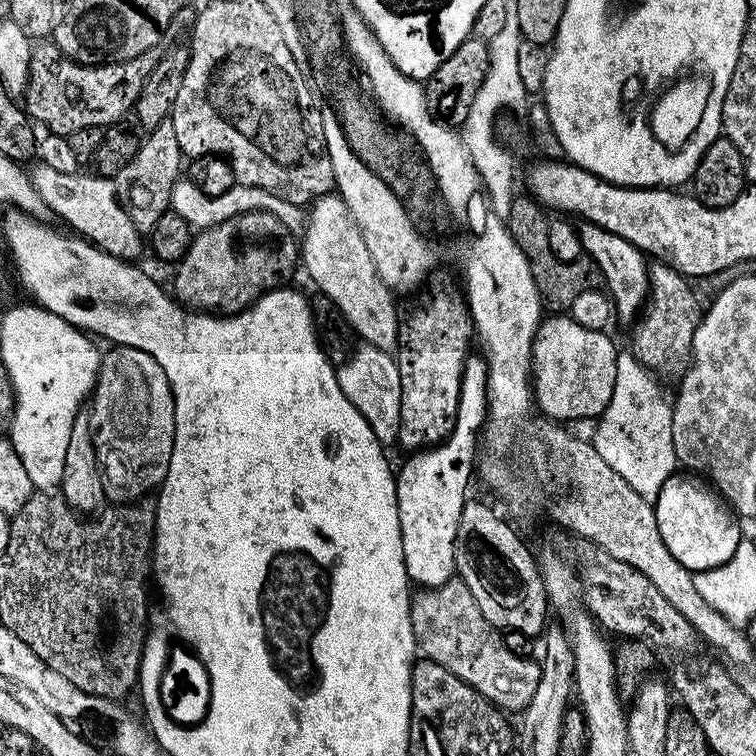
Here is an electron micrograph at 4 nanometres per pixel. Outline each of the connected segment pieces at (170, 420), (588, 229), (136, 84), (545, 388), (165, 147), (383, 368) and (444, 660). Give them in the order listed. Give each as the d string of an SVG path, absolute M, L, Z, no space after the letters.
M125 344L112 346L109 349L109 352L105 351L100 357L100 373L96 375L96 384L90 397L88 421L92 427L92 437L94 438L94 454L98 454L98 466L102 474L102 490L105 501L112 504L130 504L143 501L147 497L144 496L147 492L155 493L159 489L160 483L166 478L166 470L170 470L170 454L174 454L174 430L176 429L174 394L162 366L158 366L158 362L154 362L154 358L146 350L138 350Z
M587 222L579 225L583 255L591 263L602 270L606 291L612 297L612 310L617 321L635 321L648 302L648 266L645 253L639 252L626 238L618 238L618 234L610 234L610 230L602 230L602 226Z
M40 42L33 47L32 61L28 71L28 89L24 91L22 97L23 107L29 117L41 129L47 130L54 136L69 136L74 134L74 130L86 130L87 128L99 128L101 130L119 124L125 119L124 116L133 111L146 86L146 80L158 66L158 62L164 56L165 49L157 46L146 50L146 54L138 54L138 58L130 58L122 62L113 64L79 64L77 60L72 60L54 42Z
M552 314L541 323L534 345L534 400L556 422L598 418L614 394L618 347L607 331L586 330L568 314Z
M169 118L164 120L162 125L149 131L141 141L138 154L114 177L116 196L126 208L135 228L142 234L150 234L162 214L169 211L170 194L181 177L183 166L184 155L178 138L175 137L174 122Z
M363 342L357 345L352 357L348 361L345 359L336 368L338 386L342 386L342 394L350 398L354 410L358 410L358 414L362 414L366 422L370 422L374 438L378 438L382 445L395 445L398 441L398 414L402 411L402 378L398 378L396 357L392 352L378 350L378 346Z
M459 578L436 588L424 588L412 596L412 629L417 649L427 659L446 666L450 674L462 678L478 694L505 713L523 713L538 687L540 664L506 650L503 635L478 610L474 594Z

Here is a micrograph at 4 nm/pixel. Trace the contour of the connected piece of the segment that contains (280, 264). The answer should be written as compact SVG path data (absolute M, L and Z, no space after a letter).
M247 212L246 214L238 214L234 218L230 218L226 222L222 222L218 226L210 226L209 228L199 229L192 237L192 244L186 250L186 254L175 265L176 271L176 292L174 296L179 303L183 304L189 310L199 310L209 314L235 314L243 312L245 308L251 308L254 301L258 297L263 296L265 292L272 288L283 288L289 283L288 280L295 274L296 268L298 272L298 265L301 263L300 246L298 243L298 236L292 233L293 229L286 222L282 222L280 218L274 218L274 214L266 214L265 212Z

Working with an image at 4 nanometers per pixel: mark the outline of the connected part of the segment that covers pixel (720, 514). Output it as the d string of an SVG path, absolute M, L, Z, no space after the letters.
M696 474L680 475L666 478L656 499L654 507L658 534L662 534L666 550L670 550L670 554L674 554L674 558L678 558L678 562L682 562L689 572L710 571L727 562L738 548L742 539L740 528L736 525L738 520L711 483Z

